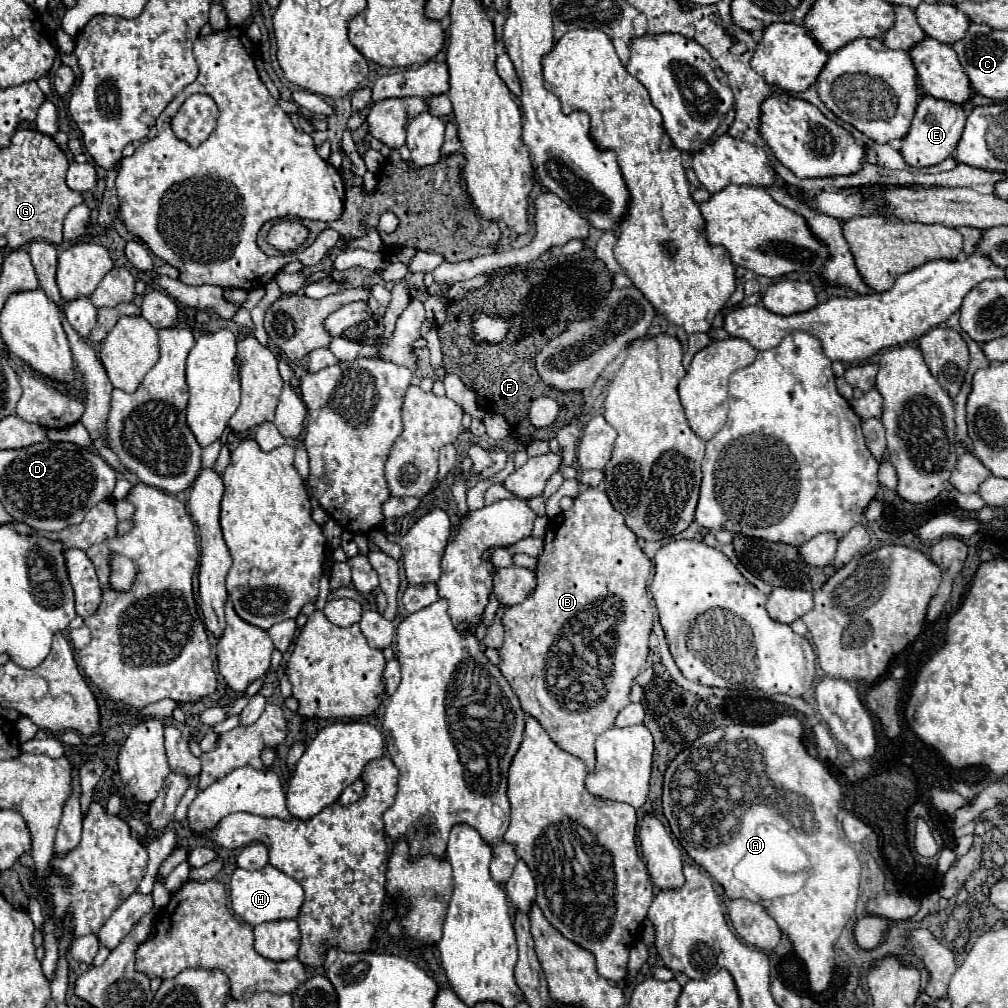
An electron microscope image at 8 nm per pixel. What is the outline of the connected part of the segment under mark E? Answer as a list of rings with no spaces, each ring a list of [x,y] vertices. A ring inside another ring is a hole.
[[[923,96],[921,102],[915,106],[915,116],[909,126],[909,132],[901,138],[901,154],[905,162],[913,168],[925,168],[943,162],[957,148],[963,126],[965,126],[965,112],[959,104]]]

